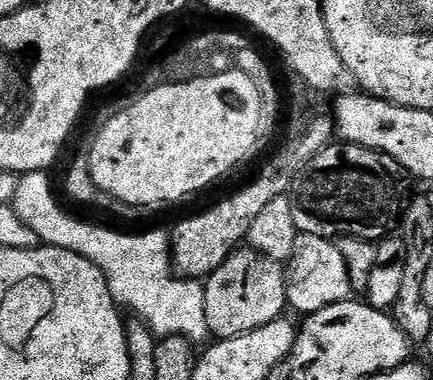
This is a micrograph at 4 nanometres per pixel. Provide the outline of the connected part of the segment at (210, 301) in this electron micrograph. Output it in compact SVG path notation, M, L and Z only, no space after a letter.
M235 249L205 280L204 286L204 317L208 317L208 329L215 340L231 339L240 337L244 333L252 333L252 329L260 329L272 321L283 318L287 310L286 302L286 271L283 264L269 259L266 255L261 255L259 251L253 249Z

